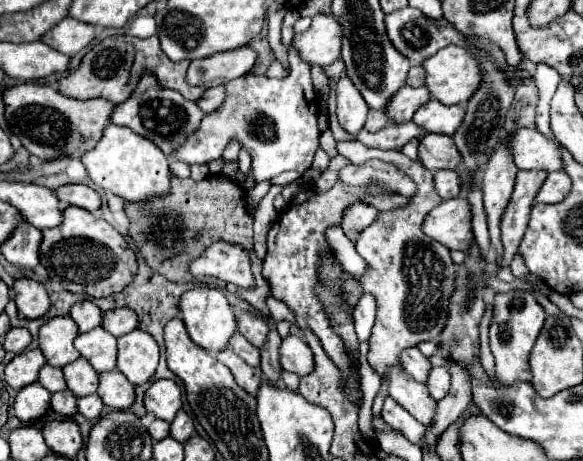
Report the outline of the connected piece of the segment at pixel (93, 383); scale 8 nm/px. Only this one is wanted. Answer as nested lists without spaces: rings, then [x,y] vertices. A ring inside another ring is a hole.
[[[79,357],[77,361],[69,363],[63,367],[65,373],[65,381],[67,387],[77,395],[77,397],[85,397],[97,391],[97,373],[91,367],[91,363],[85,357]]]

